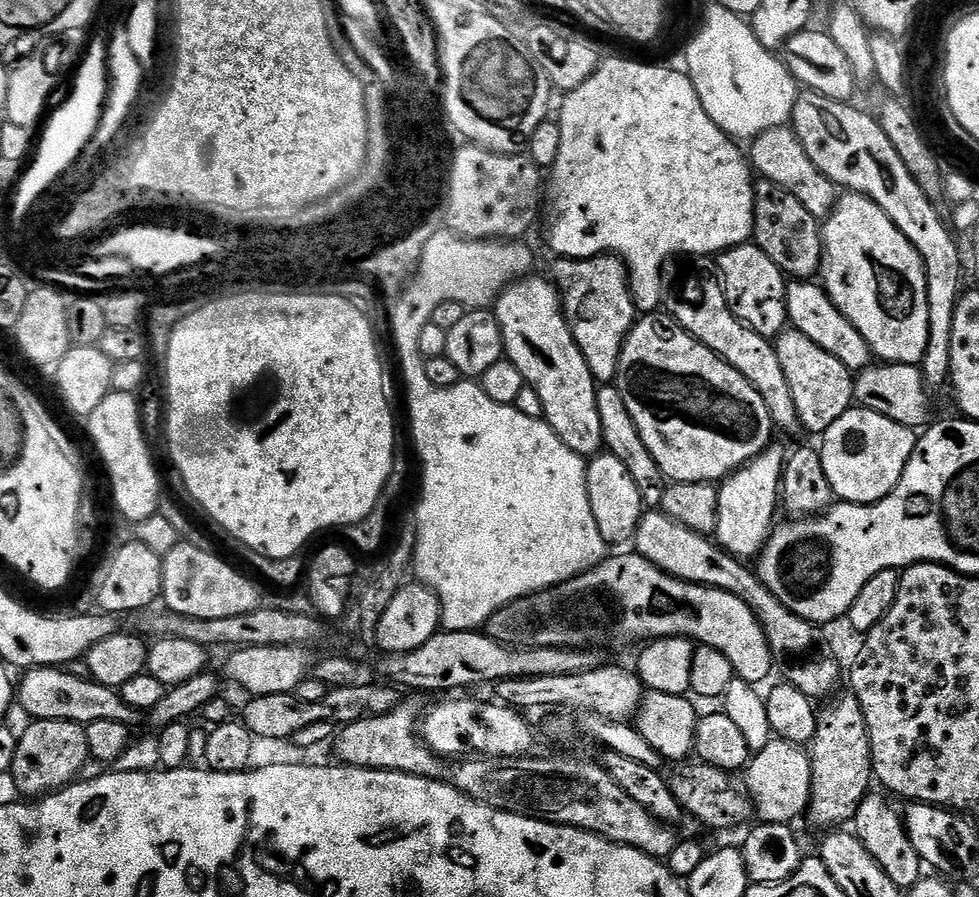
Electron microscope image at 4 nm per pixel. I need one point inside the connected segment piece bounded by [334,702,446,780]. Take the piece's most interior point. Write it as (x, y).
(392, 741)

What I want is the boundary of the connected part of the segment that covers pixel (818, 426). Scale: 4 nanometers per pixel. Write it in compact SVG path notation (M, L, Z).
M785 330L775 337L774 343L778 362L782 362L782 371L786 374L786 382L790 382L790 394L794 394L794 406L798 406L801 429L805 433L808 431L823 434L830 426L834 426L834 422L838 422L838 418L842 418L842 414L846 414L849 408L853 407L853 373L849 372L846 366L842 366L842 362L838 362L838 358L834 358L834 354L826 354L826 350L822 350L822 346L810 342L810 338L806 338L806 334L801 332Z

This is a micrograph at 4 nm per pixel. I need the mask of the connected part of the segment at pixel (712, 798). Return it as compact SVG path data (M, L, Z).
M689 758L673 763L667 769L666 779L674 798L678 798L685 813L708 828L736 828L739 824L747 825L747 820L753 819L754 805L747 791L737 781L737 785L732 781L735 780L733 773L704 764L698 758Z

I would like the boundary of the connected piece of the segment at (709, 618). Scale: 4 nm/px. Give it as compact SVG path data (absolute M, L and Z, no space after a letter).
M629 554L629 556L609 555L598 566L591 568L589 572L584 572L581 576L576 576L573 580L568 580L565 584L559 584L553 588L548 588L544 592L537 592L535 596L524 596L520 600L514 601L513 604L507 604L502 611L496 612L488 619L486 631L488 635L493 636L498 643L506 644L514 648L579 648L581 650L605 650L604 648L612 648L615 644L624 644L627 640L651 642L653 640L661 640L667 636L684 636L687 640L691 640L697 645L713 648L722 654L726 654L726 658L730 658L730 666L732 667L733 673L735 673L739 679L745 680L747 684L760 686L760 683L771 674L772 668L774 672L772 651L768 645L768 639L764 633L764 628L758 622L756 615L750 610L750 606L746 606L746 602L741 596L735 596L721 588L707 588L705 584L691 584L685 580L680 580L676 576L671 576L662 570L658 570L649 560L635 554Z

